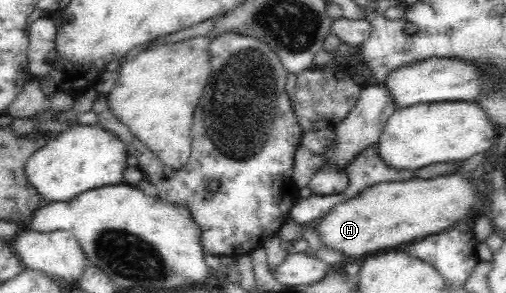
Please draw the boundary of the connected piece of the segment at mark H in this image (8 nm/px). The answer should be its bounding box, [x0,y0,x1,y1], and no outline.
[315,171,478,260]

